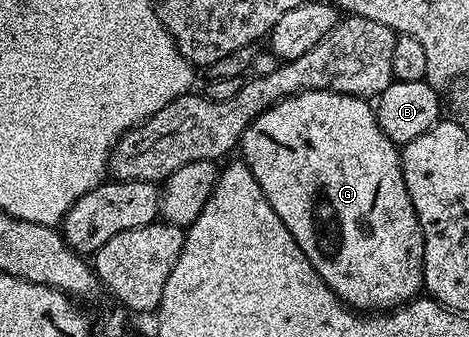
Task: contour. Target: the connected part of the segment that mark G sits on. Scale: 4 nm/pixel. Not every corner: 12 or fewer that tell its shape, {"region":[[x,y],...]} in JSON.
{"region":[[306,90],[239,143],[346,306],[425,284],[401,152],[366,99]]}

